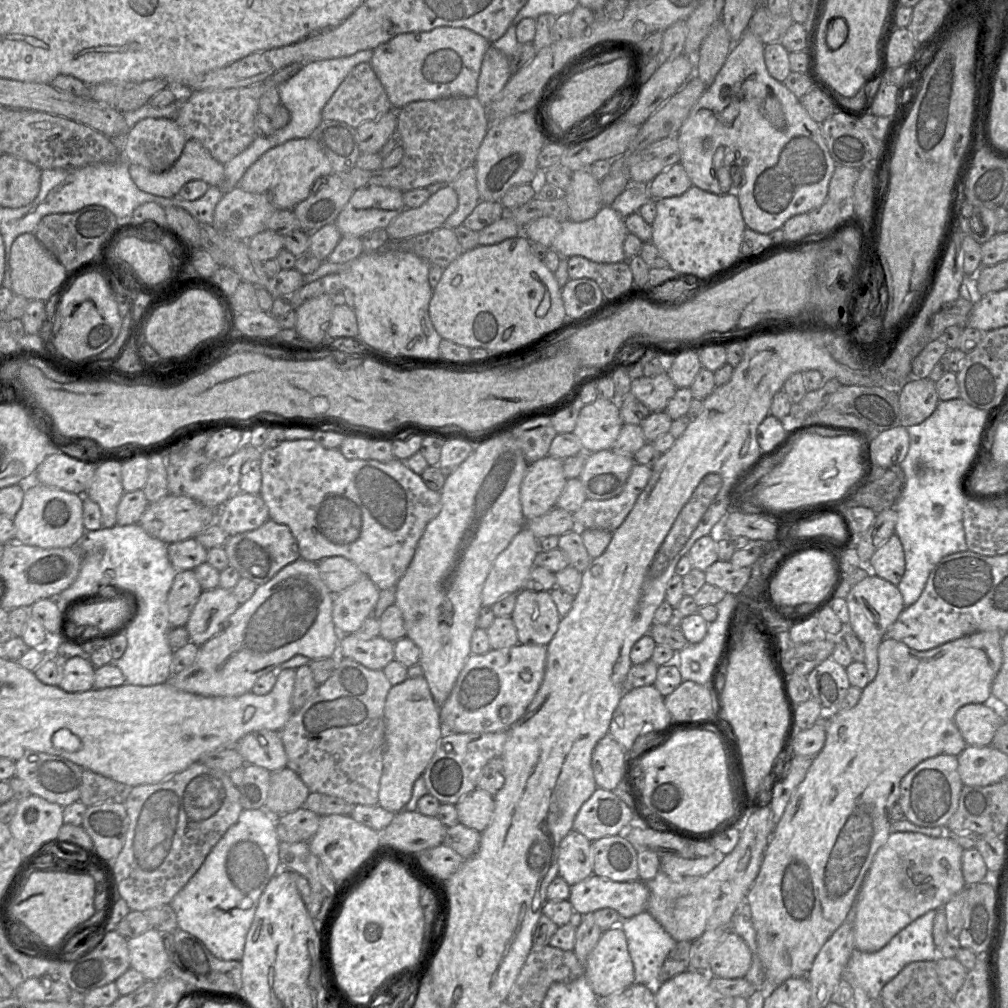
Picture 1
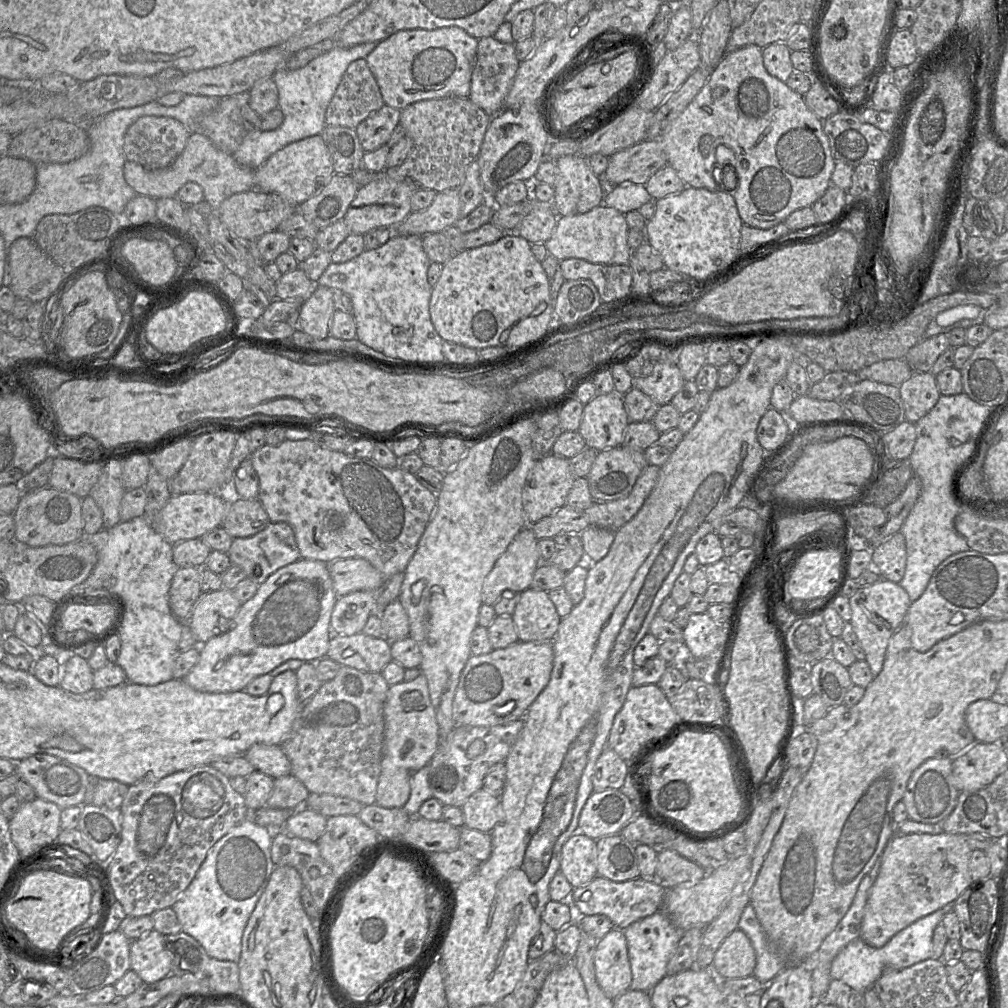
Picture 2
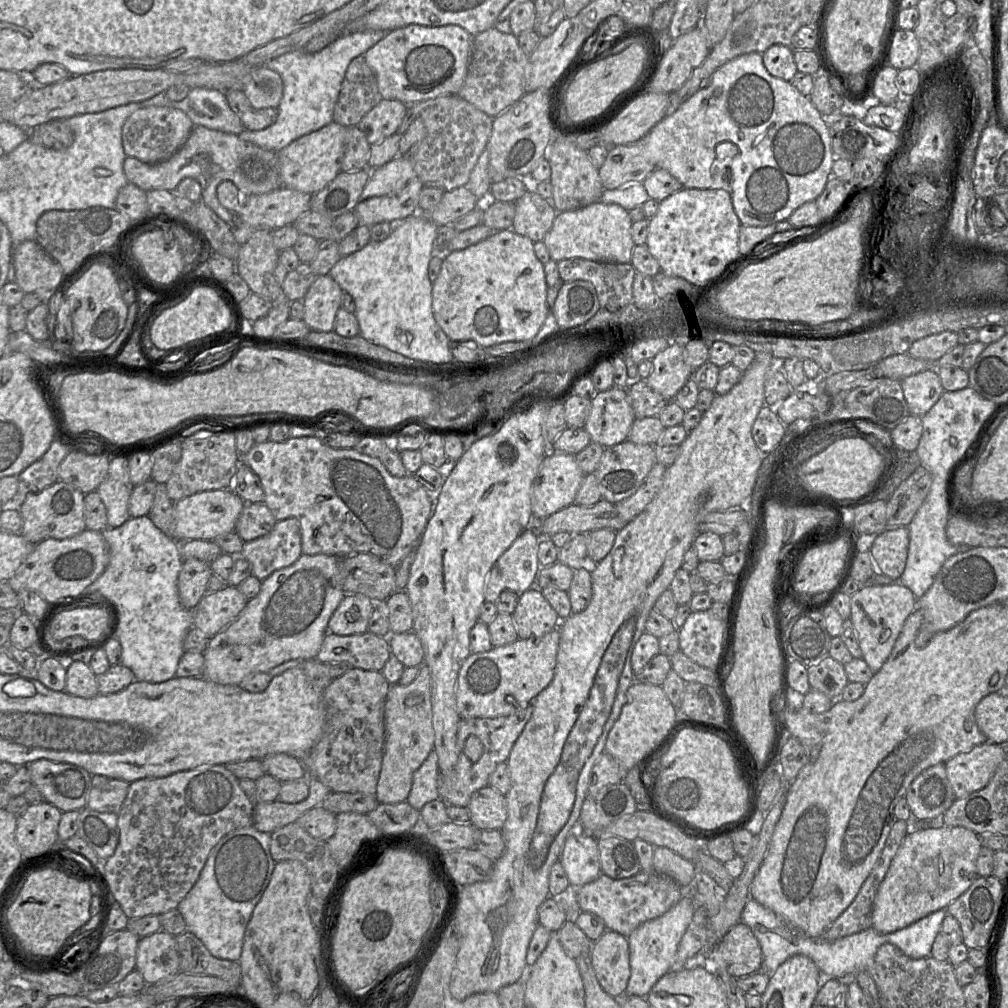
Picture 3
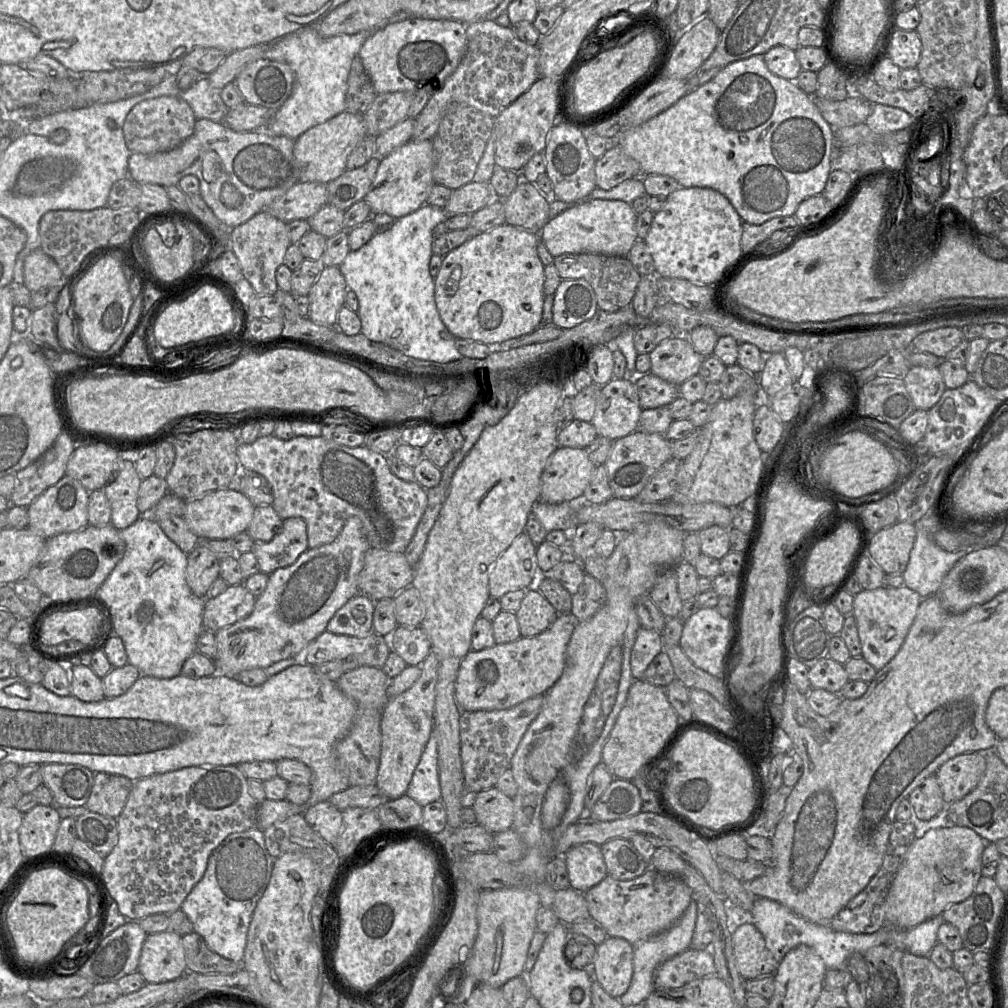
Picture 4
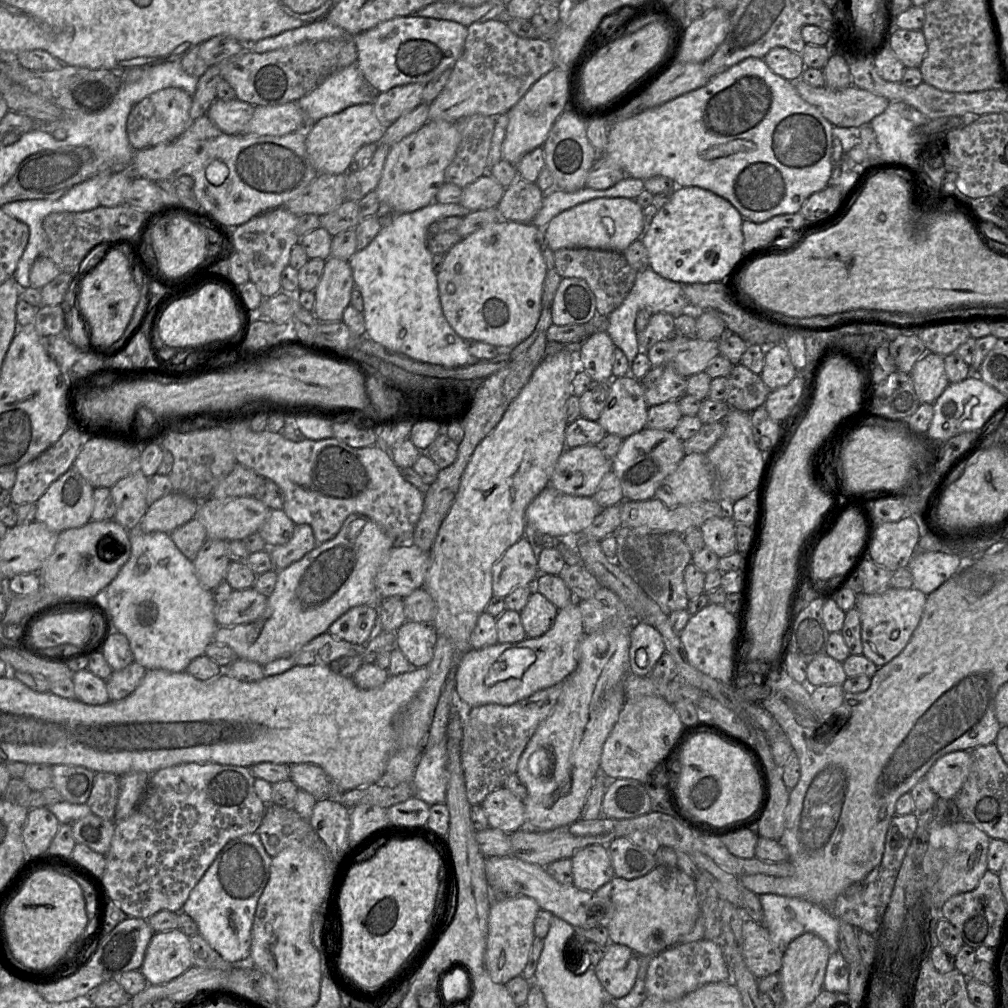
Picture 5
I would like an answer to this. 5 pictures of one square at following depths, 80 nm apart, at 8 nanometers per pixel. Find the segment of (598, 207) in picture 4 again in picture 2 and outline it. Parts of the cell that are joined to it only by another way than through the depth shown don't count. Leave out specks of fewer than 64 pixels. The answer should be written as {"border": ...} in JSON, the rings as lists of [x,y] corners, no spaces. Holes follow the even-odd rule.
{"border":[[[602,203],[583,214],[558,216],[556,228],[545,244],[559,261],[579,258],[604,265],[629,265],[632,250],[627,242],[628,230],[625,214]]]}

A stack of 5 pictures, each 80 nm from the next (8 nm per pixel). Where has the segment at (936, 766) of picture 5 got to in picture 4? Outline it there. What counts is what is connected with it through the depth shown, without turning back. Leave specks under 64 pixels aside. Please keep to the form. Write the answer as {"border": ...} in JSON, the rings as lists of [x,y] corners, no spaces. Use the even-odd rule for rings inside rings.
{"border":[[[986,752],[963,753],[938,768],[935,775],[946,805],[962,799],[976,787],[986,767]]]}

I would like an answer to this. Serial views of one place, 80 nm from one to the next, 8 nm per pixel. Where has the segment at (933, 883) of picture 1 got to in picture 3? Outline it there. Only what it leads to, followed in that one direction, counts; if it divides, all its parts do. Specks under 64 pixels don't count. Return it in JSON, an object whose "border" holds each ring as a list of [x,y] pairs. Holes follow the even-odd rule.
{"border":[[[965,827],[912,828],[876,892],[872,927],[880,933],[891,933],[946,909],[980,877],[976,862],[981,847],[977,833]]]}

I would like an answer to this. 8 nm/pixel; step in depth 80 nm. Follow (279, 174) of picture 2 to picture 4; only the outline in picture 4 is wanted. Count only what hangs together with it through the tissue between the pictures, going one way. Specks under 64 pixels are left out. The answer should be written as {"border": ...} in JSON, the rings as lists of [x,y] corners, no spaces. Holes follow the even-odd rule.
{"border":[[[347,111],[309,128],[295,140],[293,148],[299,182],[328,184],[337,179],[347,169],[347,158],[352,150],[366,136],[363,115]]]}

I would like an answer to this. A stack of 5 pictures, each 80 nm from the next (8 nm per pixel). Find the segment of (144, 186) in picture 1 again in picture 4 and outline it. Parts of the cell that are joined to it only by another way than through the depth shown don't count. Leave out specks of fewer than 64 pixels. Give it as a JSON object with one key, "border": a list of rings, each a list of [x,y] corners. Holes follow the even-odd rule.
{"border":[[[196,119],[193,134],[178,147],[155,154],[131,153],[128,158],[128,175],[138,184],[156,184],[162,187],[178,185],[186,175],[196,176],[202,199],[225,228],[230,230],[265,209],[274,199],[299,182],[293,155],[295,140],[272,135],[267,130],[236,132],[223,122]]]}

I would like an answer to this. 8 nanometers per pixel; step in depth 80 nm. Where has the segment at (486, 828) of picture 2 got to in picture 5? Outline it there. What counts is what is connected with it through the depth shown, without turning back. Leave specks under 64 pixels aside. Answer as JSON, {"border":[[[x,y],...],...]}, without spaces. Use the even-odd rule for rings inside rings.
{"border":[[[504,787],[490,793],[481,807],[487,816],[490,828],[514,833],[526,825],[523,800]]]}

